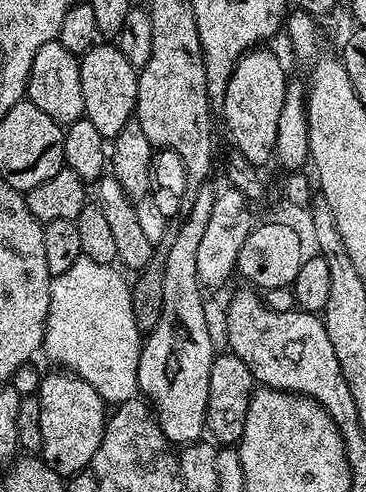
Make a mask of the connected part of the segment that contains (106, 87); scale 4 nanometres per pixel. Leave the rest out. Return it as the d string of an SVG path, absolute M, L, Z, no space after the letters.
M99 41L95 43L88 54L80 59L80 86L84 93L84 118L92 121L103 139L113 141L124 129L124 125L132 122L138 106L138 72L120 53L120 49L113 42Z

